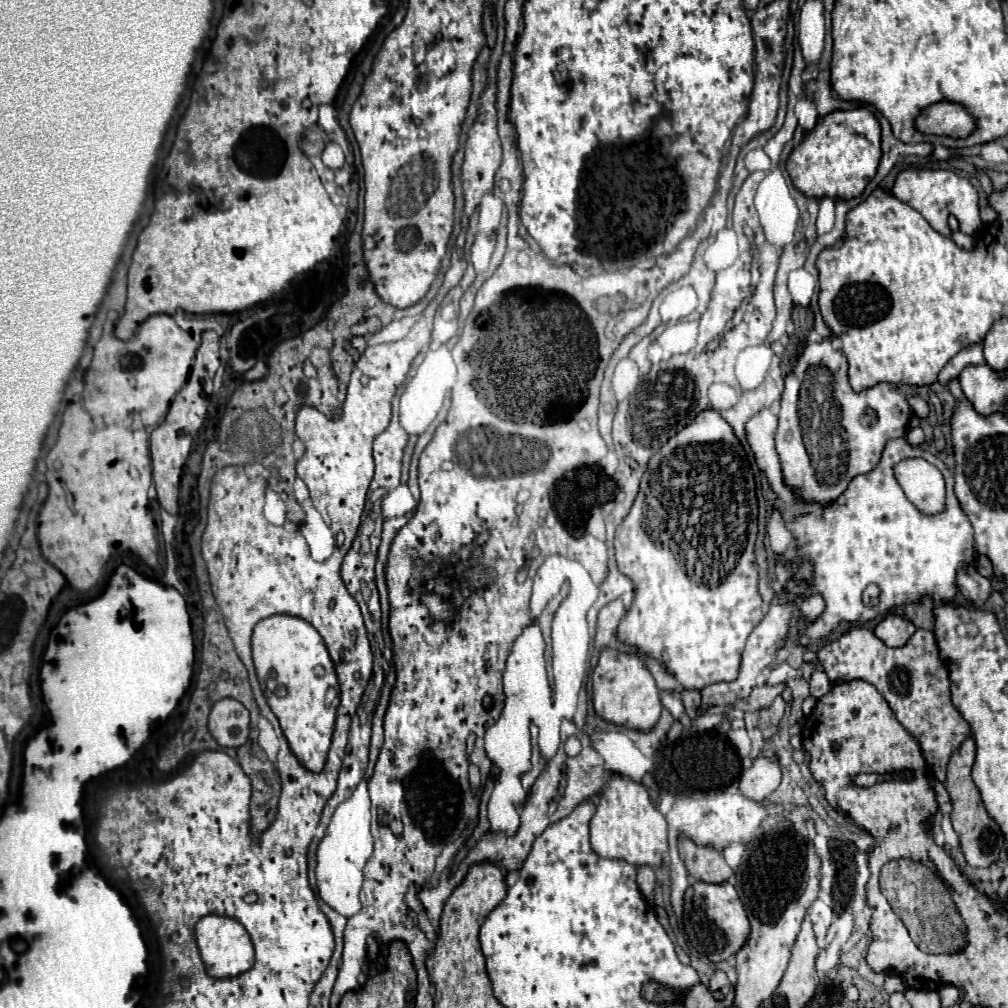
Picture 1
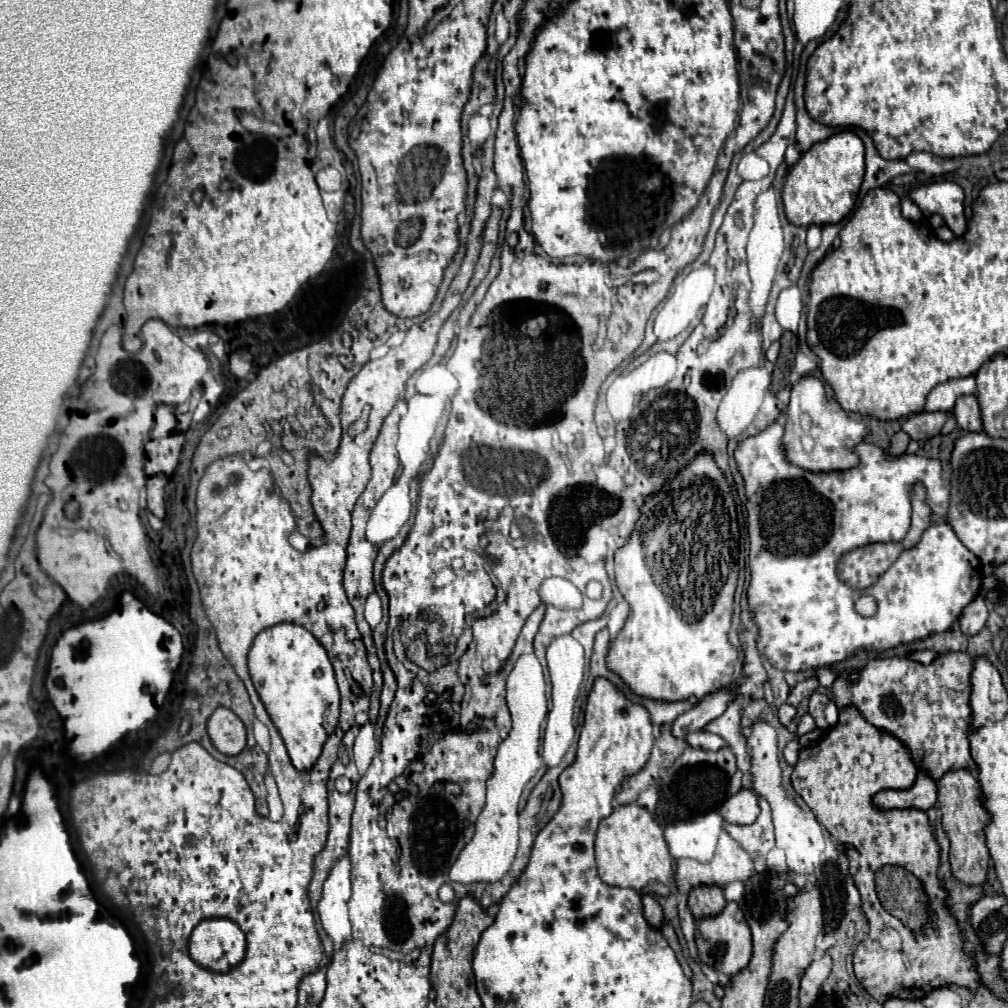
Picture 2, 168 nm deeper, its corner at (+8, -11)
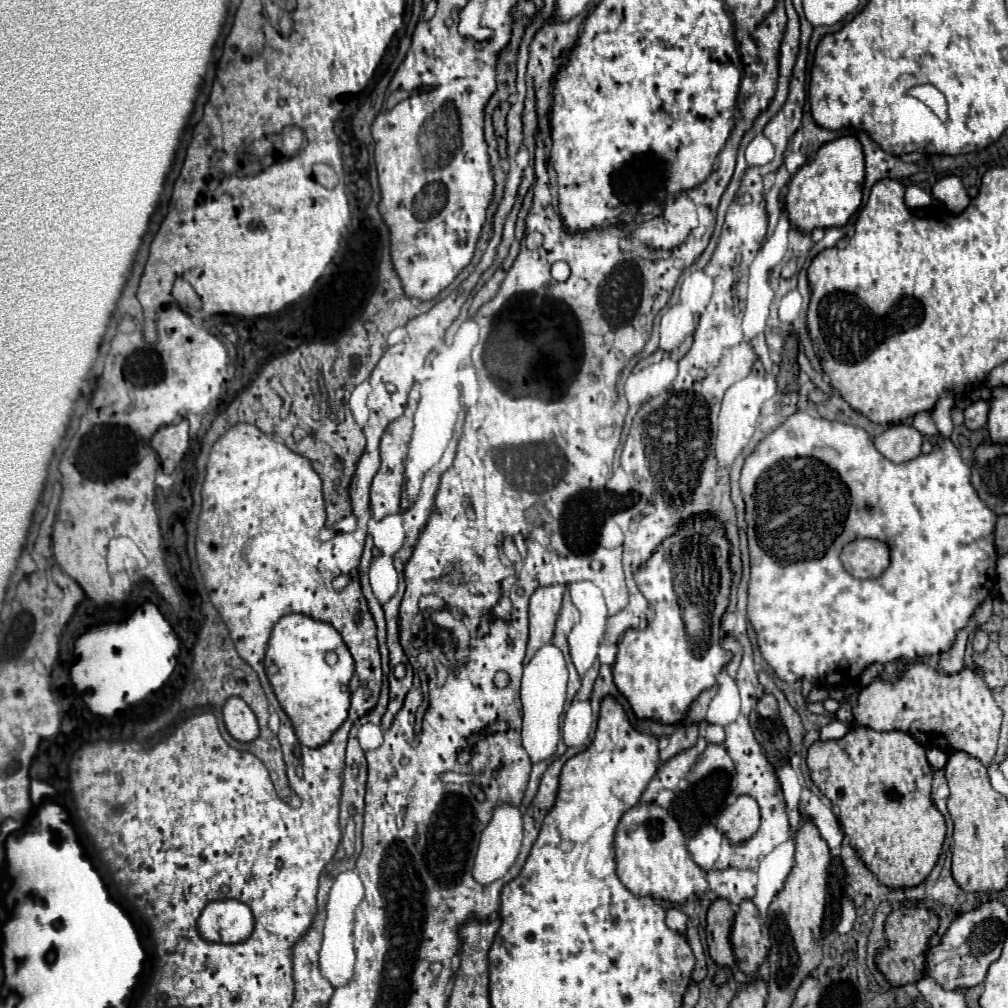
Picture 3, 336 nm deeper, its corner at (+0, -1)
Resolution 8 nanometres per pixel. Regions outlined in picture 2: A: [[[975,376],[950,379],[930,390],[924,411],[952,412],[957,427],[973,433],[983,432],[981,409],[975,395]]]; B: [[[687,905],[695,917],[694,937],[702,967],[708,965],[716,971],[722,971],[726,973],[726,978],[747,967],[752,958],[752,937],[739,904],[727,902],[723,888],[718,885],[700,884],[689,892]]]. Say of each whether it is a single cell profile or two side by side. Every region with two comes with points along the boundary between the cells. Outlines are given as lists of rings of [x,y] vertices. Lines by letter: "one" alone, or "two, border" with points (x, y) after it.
A: two, border (974, 394), (966, 393), (960, 395), (954, 401), (951, 411)
B: two, border (726, 901), (720, 912), (695, 921)

